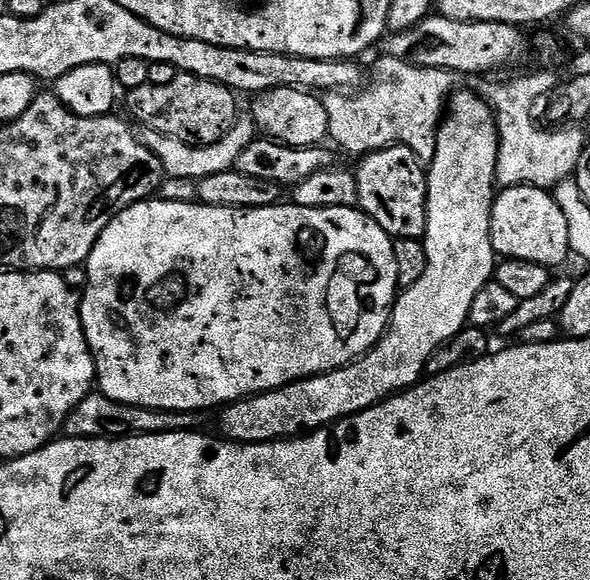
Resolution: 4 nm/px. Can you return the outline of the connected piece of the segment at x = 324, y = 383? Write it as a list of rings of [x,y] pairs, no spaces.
[[[468,89],[462,90],[461,93],[460,90],[453,92],[446,106],[446,116],[441,120],[440,129],[436,132],[434,159],[426,169],[428,175],[428,218],[426,219],[426,231],[422,238],[426,247],[426,275],[422,275],[422,279],[418,279],[418,283],[414,283],[414,287],[403,290],[397,296],[396,302],[392,304],[392,316],[388,318],[388,327],[384,331],[384,336],[377,341],[374,348],[368,350],[363,357],[353,361],[351,365],[345,365],[342,369],[332,369],[328,373],[320,373],[316,377],[306,377],[303,381],[295,381],[293,385],[283,385],[280,389],[272,389],[268,393],[257,393],[254,397],[245,397],[242,401],[233,401],[231,405],[223,406],[219,410],[221,429],[219,432],[227,440],[238,441],[241,445],[253,445],[264,441],[291,439],[307,434],[309,431],[330,427],[335,421],[340,421],[344,417],[352,417],[356,413],[374,407],[379,401],[386,401],[390,397],[395,397],[397,393],[403,393],[405,389],[411,389],[425,376],[424,368],[430,359],[430,355],[434,355],[434,351],[438,351],[438,347],[446,344],[451,337],[458,335],[458,331],[465,329],[468,325],[470,306],[474,303],[474,295],[478,295],[478,291],[482,291],[484,284],[493,280],[498,258],[490,239],[490,223],[492,222],[492,203],[496,200],[498,192],[496,168],[498,167],[499,154],[500,132],[496,126],[496,114],[492,112],[492,106],[484,100],[479,92],[471,93]]]

